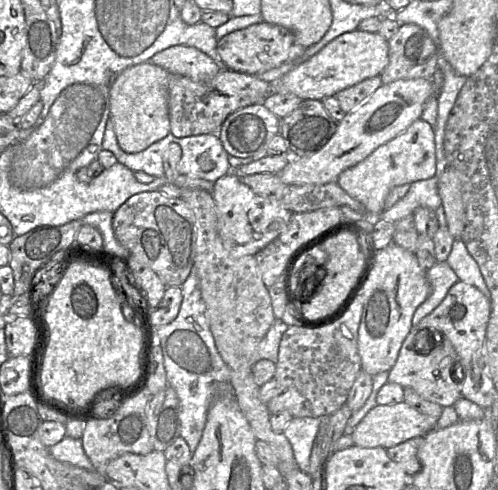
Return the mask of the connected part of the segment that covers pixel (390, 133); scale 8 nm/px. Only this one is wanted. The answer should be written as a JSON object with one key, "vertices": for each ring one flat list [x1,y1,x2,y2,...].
{"vertices":[[401,79,379,87,365,102,353,111,346,113,338,122,337,129,331,140,319,151,312,155,300,156,291,152,288,148,287,165,276,174,285,184,295,185,321,185,329,182,337,182,339,174,345,169,364,160,376,148,385,144,405,131,415,120,421,117,426,100,433,95,431,79]]}

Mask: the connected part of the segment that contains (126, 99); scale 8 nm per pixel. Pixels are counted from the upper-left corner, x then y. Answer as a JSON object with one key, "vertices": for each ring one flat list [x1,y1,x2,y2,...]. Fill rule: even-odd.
{"vertices":[[143,62,126,68,112,82,109,90,109,117,123,151,140,152,170,133,169,74,160,66]]}

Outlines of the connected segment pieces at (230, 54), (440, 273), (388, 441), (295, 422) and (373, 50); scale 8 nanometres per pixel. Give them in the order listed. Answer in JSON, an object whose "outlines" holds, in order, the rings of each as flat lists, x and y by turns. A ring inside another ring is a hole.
{"outlines":[[[264,21,233,31,217,40,216,44,216,51,225,68,249,75,260,75,285,62,293,62,300,58,305,50,306,48,296,41,292,32]],[[437,262,426,271,426,277,430,285,430,294,416,309,412,317,412,326,417,326,424,317,430,314,442,302,449,289,459,281,447,262]],[[405,402,376,405,355,426,351,435,355,445,365,448,383,447,388,449,414,437,424,437,436,428,437,420,425,415]],[[293,417,283,431,292,446,296,464,301,470,307,470,309,466,319,428,319,417]],[[356,29,337,36,308,60,293,67,280,79,272,81,272,93,291,92,300,99,321,101,367,78,379,76,388,61,388,40,378,32]]]}

